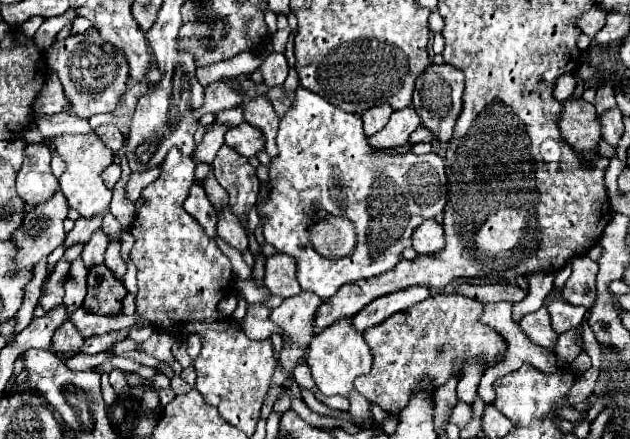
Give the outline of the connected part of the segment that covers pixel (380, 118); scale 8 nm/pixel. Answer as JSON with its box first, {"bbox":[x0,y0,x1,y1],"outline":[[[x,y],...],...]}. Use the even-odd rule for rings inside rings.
{"bbox":[362,104,394,136],"outline":[[[386,104],[374,106],[374,108],[366,110],[366,112],[362,114],[364,132],[366,132],[368,136],[374,136],[376,132],[380,132],[380,130],[386,126],[386,122],[390,120],[390,114],[392,114],[392,112],[394,112],[394,108],[392,108],[392,106],[386,106]]]}

